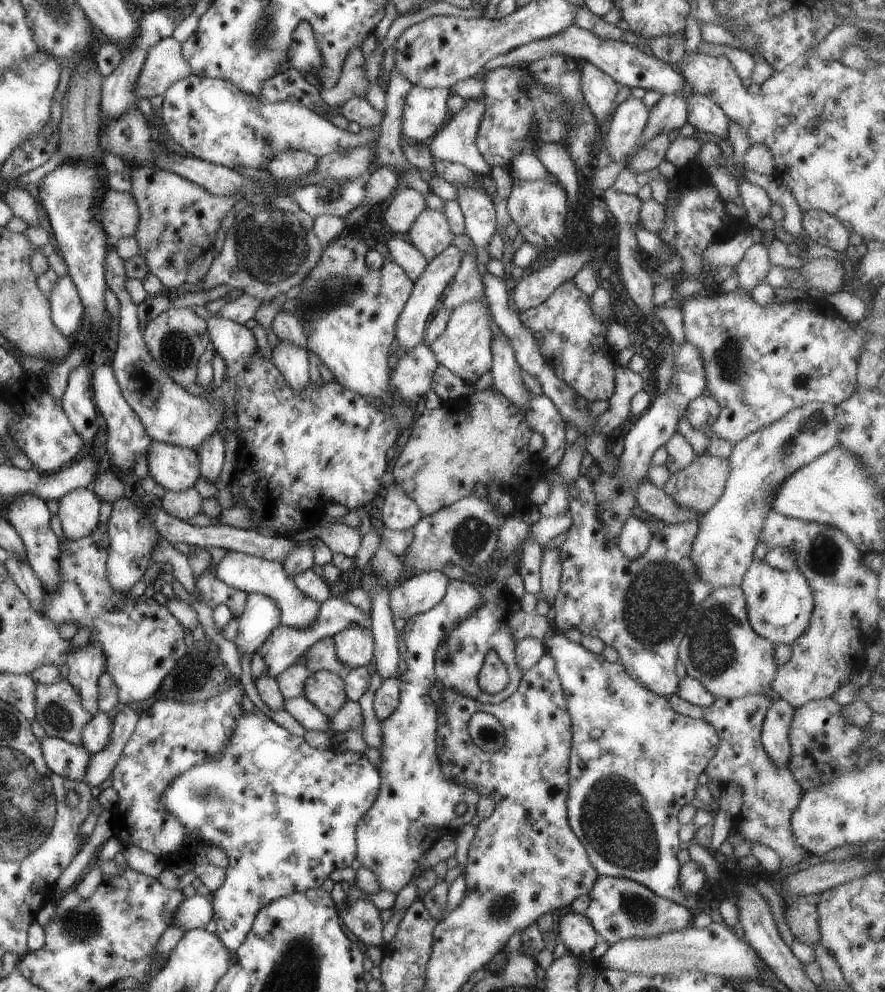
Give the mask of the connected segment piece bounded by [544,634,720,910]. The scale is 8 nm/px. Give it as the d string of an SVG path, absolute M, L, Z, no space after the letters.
M554 634L550 636L544 644L547 650L546 653L550 653L554 657L555 670L560 677L564 696L567 698L567 709L572 719L573 741L568 769L570 776L567 796L567 819L574 834L584 845L590 862L592 863L592 868L595 868L599 875L630 879L638 884L643 884L658 896L685 906L688 910L698 908L702 902L708 904L709 900L702 899L699 894L696 897L686 897L681 891L681 884L678 877L682 864L677 859L677 854L680 851L678 831L681 827L678 820L678 813L682 810L684 805L687 805L696 797L696 789L699 786L698 776L700 776L701 772L706 770L708 763L716 754L717 746L720 744L716 729L705 720L693 719L678 714L670 706L667 697L653 693L648 687L645 687L641 681L632 678L626 672L622 663L611 663L604 659L602 654L592 653L581 643L570 641L566 635Z

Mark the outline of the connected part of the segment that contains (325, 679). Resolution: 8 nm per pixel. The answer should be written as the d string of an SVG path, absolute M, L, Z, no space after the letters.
M330 671L312 673L305 682L304 696L321 713L333 717L348 701L343 676Z

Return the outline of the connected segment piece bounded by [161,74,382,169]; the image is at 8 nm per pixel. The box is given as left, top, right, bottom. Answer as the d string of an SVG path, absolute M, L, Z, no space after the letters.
M188 75L163 92L163 123L174 140L195 157L228 168L258 168L276 153L297 150L318 158L331 152L374 145L382 136L379 126L351 133L336 127L316 111L290 101L266 104L242 92L233 82Z

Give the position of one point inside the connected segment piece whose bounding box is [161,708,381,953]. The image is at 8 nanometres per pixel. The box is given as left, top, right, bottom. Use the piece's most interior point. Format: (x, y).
(286, 814)

